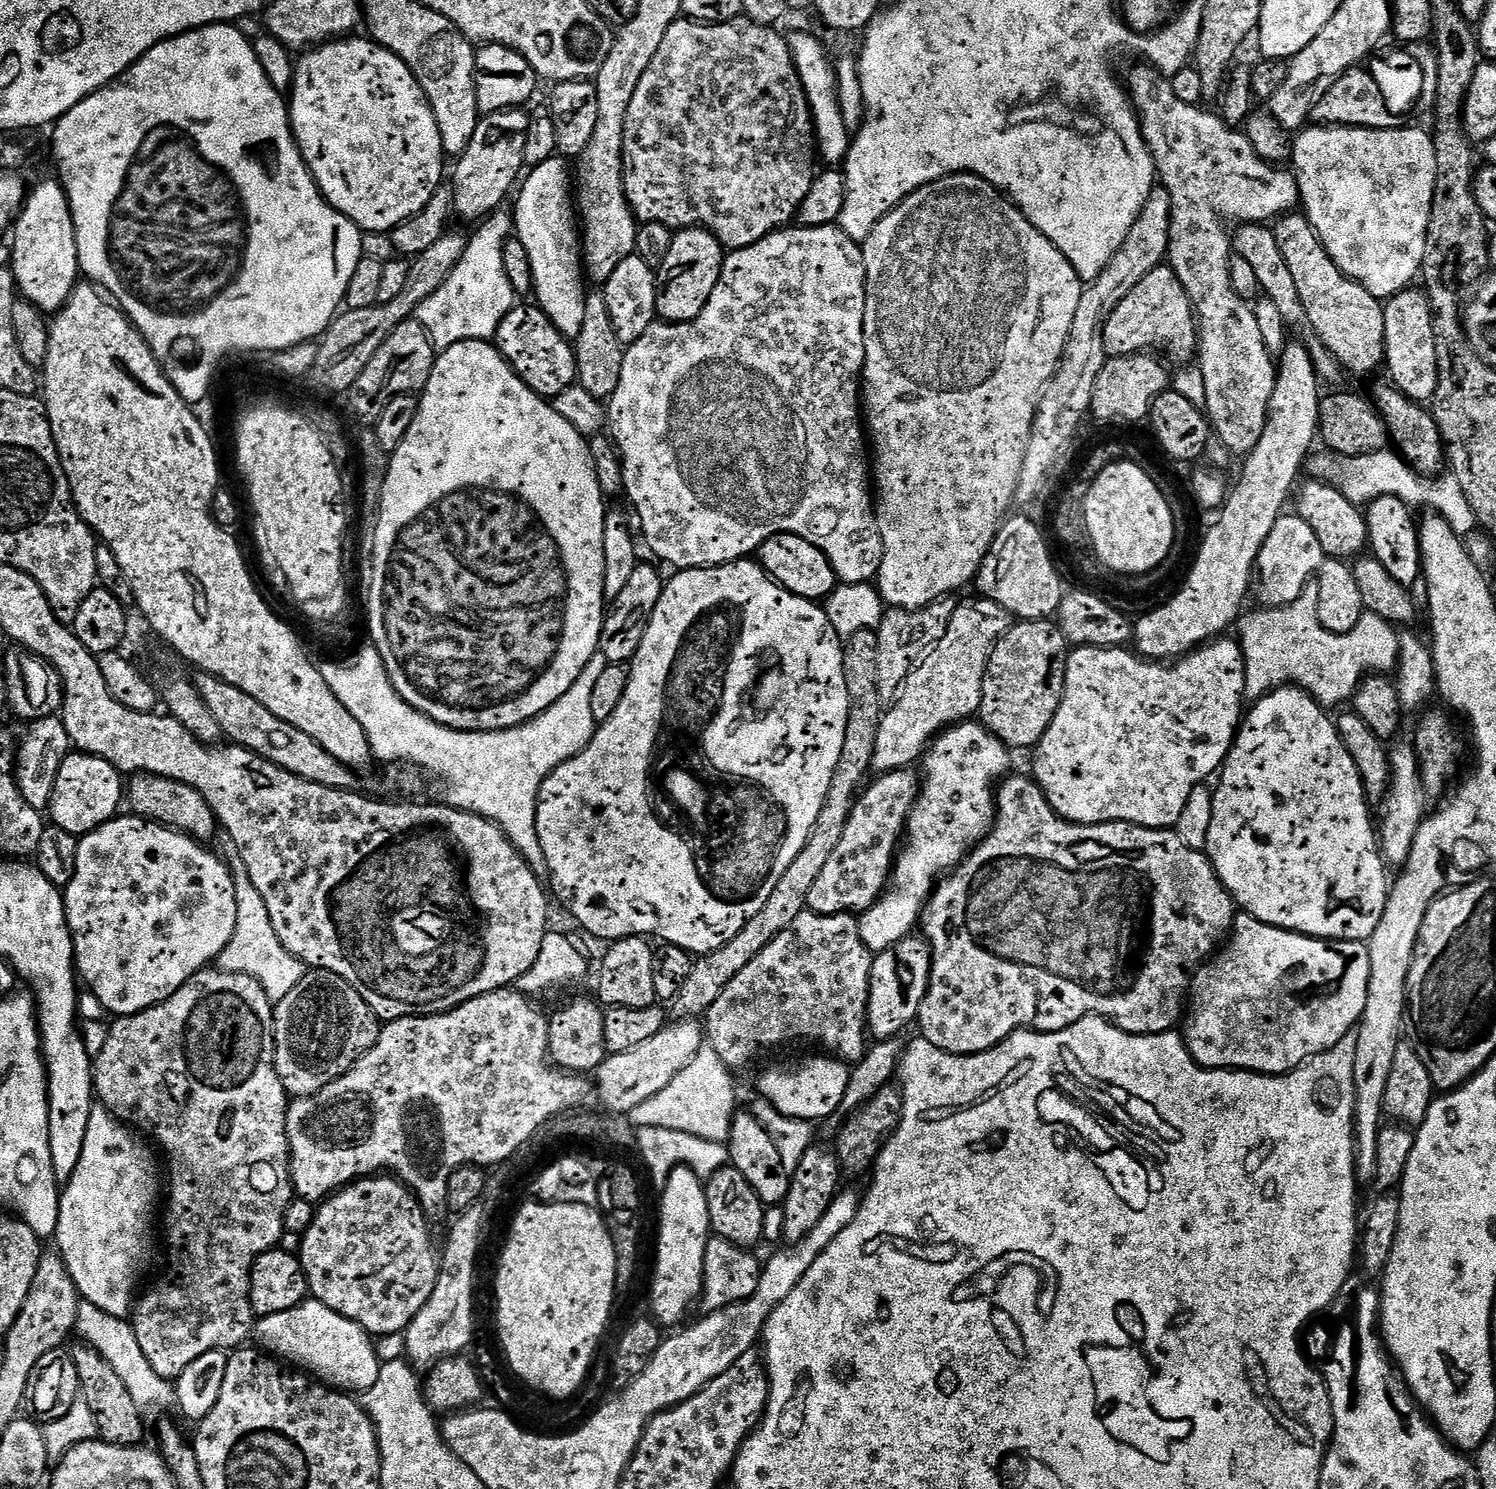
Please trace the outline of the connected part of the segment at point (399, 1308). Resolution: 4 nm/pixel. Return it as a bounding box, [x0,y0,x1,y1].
[298,1174,440,1337]

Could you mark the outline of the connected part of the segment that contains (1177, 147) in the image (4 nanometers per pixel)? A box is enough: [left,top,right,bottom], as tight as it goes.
[1127,64,1302,458]

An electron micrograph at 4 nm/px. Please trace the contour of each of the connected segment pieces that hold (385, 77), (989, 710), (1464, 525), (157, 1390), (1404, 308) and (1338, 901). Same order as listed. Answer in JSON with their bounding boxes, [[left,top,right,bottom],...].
[[290,38,446,234],[979,620,1070,749],[1306,448,1478,536],[76,1301,176,1429],[1384,286,1442,401],[1206,686,1390,942]]

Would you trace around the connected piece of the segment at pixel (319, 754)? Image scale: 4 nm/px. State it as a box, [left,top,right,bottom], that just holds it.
[198,675,357,789]

